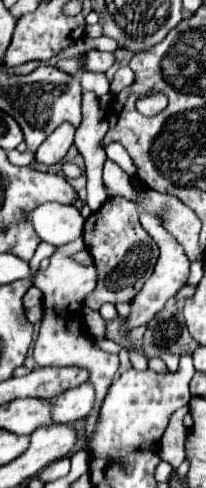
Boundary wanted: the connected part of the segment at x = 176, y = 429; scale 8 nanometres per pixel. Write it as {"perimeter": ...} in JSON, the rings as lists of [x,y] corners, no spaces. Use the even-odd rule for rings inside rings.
{"perimeter":[[[188,407],[178,409],[170,419],[170,425],[168,425],[164,437],[160,439],[160,459],[170,463],[174,469],[178,469],[180,463],[184,461],[184,439],[186,439],[188,431],[186,431],[182,419],[186,413],[188,413]]]}

